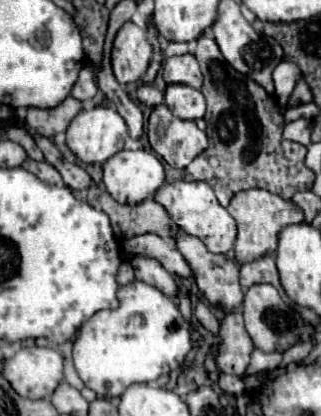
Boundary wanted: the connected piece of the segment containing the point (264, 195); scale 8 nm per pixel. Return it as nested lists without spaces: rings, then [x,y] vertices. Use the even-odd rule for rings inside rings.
[[[251,188],[251,190],[237,192],[231,198],[227,212],[237,220],[237,226],[239,226],[237,240],[235,240],[235,258],[239,264],[251,262],[251,260],[265,256],[265,254],[273,254],[277,248],[279,230],[289,224],[303,222],[301,208],[297,208],[291,200],[283,200],[281,196],[275,196],[263,188]]]

